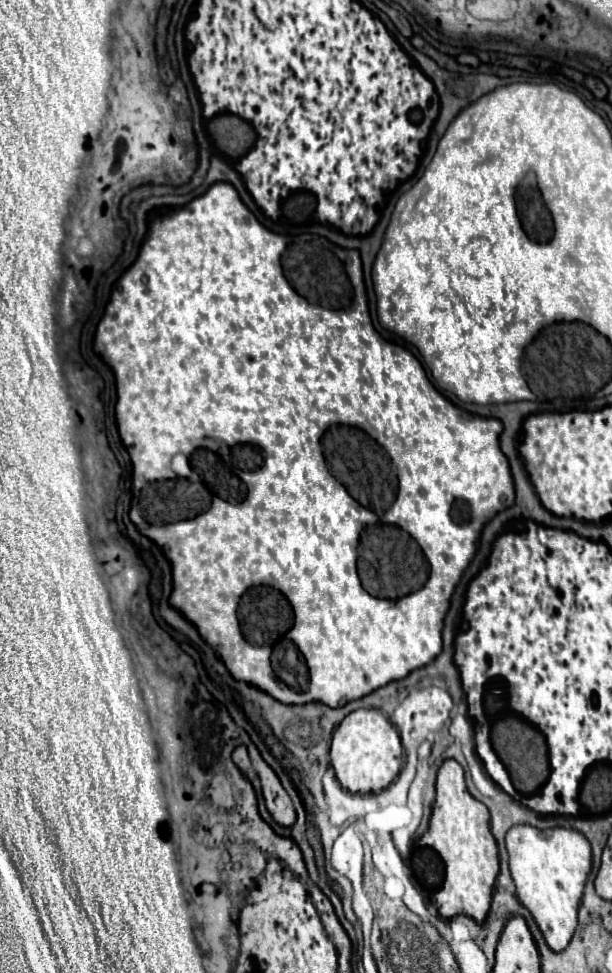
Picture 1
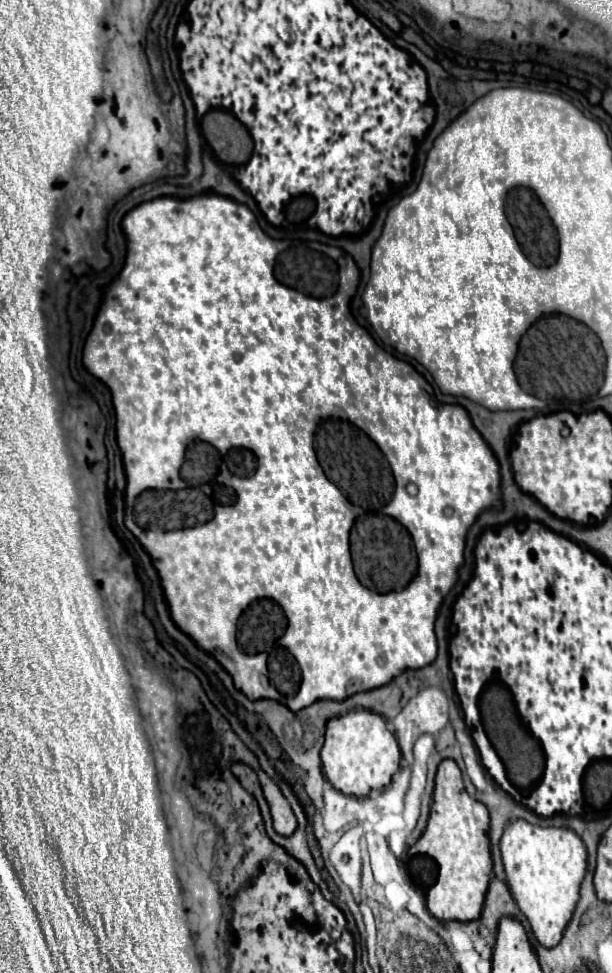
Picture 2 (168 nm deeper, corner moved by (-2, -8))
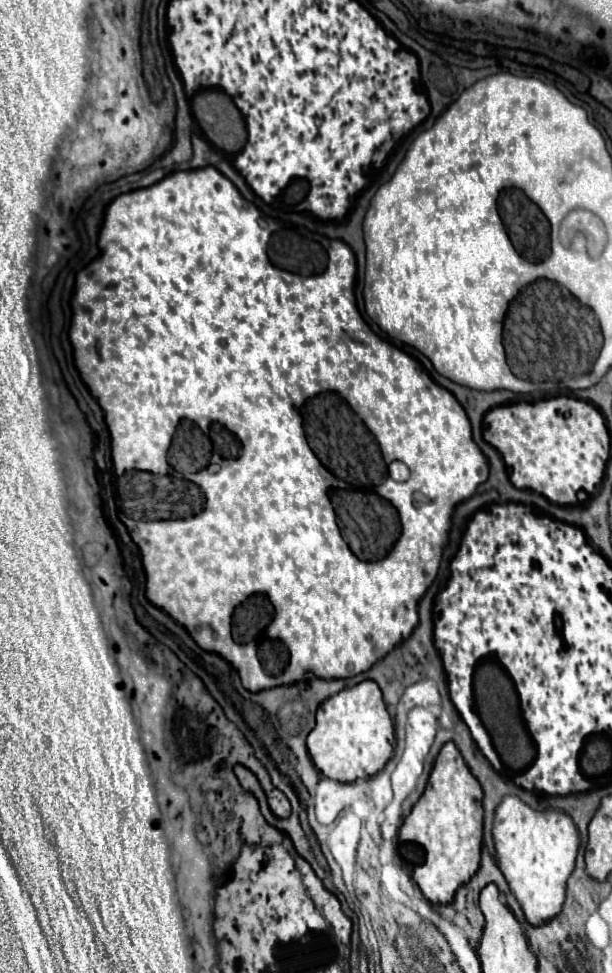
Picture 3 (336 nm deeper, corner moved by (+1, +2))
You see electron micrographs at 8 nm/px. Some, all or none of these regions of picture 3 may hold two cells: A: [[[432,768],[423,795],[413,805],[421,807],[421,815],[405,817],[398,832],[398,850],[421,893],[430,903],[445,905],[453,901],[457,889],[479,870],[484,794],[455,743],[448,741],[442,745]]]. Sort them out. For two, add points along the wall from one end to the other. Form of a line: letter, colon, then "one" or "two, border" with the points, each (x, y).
A: one

